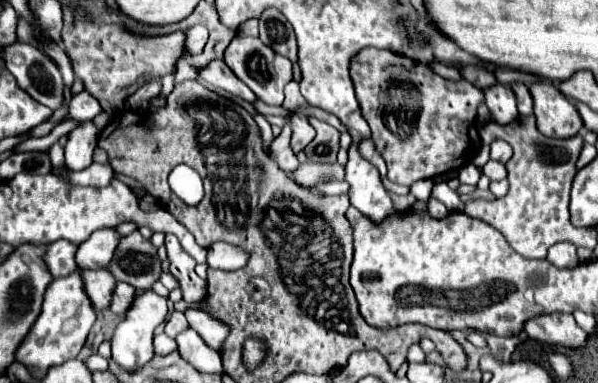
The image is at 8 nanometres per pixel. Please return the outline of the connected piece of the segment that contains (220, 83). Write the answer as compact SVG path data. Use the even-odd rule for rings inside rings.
M212 61L206 69L200 71L200 77L220 89L226 89L226 91L250 101L250 103L256 101L256 95L252 91L248 91L242 85L242 81L238 81L238 77L234 77L234 73L230 73L230 69L226 69L224 61Z

